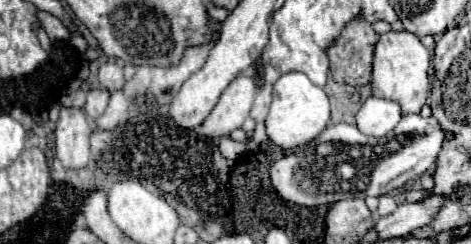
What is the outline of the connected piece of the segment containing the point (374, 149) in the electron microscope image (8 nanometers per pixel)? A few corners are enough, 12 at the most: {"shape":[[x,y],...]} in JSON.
{"shape":[[435,117],[383,137],[327,127],[275,161],[271,183],[305,207],[379,197],[437,161]]}

